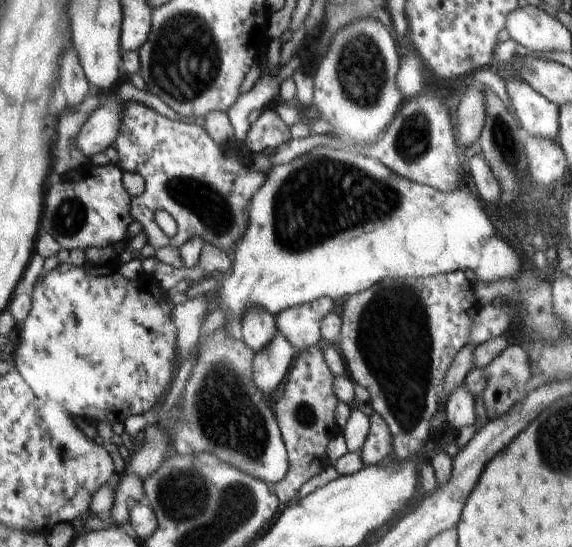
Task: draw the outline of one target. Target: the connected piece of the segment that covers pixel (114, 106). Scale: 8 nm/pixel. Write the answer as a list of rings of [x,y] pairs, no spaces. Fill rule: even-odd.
[[[111,100],[109,104],[99,105],[88,115],[77,138],[75,148],[83,154],[84,159],[92,157],[97,152],[104,152],[115,144],[119,128],[121,128],[121,114],[125,102]]]

